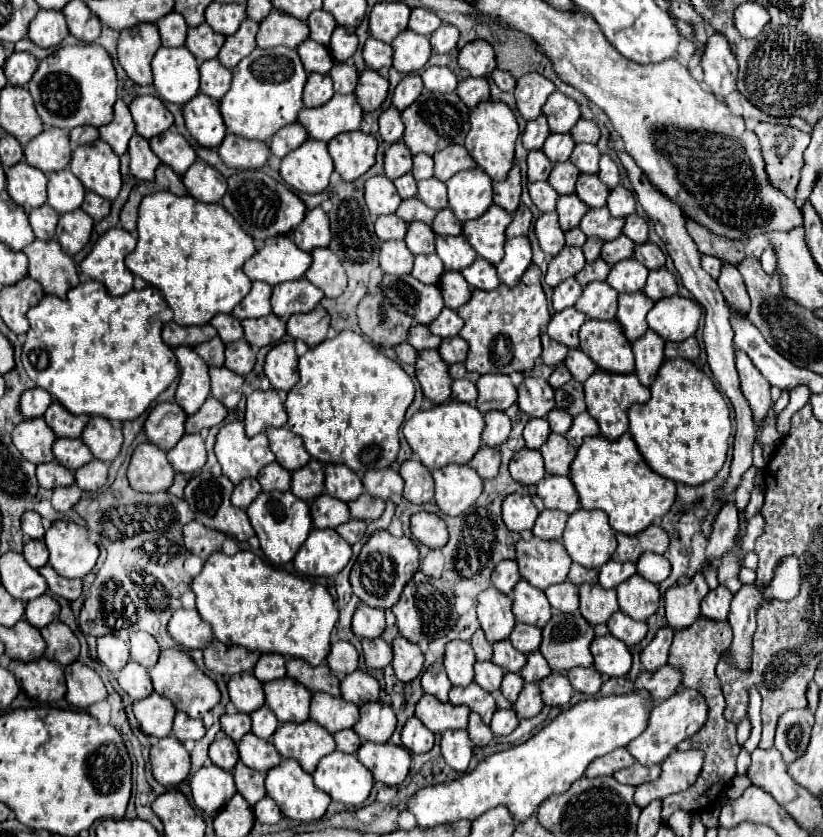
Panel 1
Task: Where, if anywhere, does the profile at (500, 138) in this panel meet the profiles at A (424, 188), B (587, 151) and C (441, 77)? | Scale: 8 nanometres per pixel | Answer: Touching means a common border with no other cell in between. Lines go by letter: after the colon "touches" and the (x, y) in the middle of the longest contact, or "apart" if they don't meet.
A: apart
B: apart
C: apart

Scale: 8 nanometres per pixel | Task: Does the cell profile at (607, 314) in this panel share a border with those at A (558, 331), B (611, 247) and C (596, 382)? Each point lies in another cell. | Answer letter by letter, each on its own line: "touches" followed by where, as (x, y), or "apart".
A: touches (580, 312)
B: apart
C: apart

